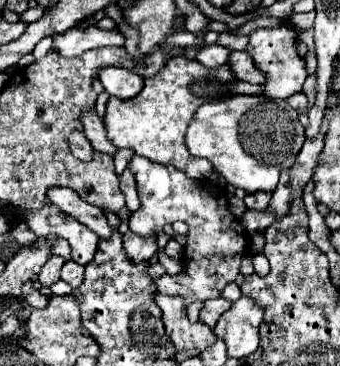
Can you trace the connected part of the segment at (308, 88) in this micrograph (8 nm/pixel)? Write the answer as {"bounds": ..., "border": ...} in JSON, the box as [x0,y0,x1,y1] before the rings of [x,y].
{"bounds":[302,75,316,108],"border":[[[311,75],[307,77],[306,81],[303,85],[302,92],[307,96],[308,98],[308,107],[311,108],[314,105],[315,102],[315,91],[316,91],[316,76]]]}

